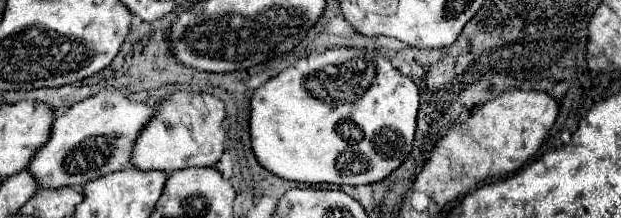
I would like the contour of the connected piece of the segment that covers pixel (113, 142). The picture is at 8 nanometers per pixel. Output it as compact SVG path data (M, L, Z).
M102 91L94 97L78 101L54 121L50 141L34 155L28 171L44 189L68 185L82 189L92 179L126 169L130 165L134 141L146 127L146 121L154 119L154 113L158 113L158 105L132 101L124 91Z

